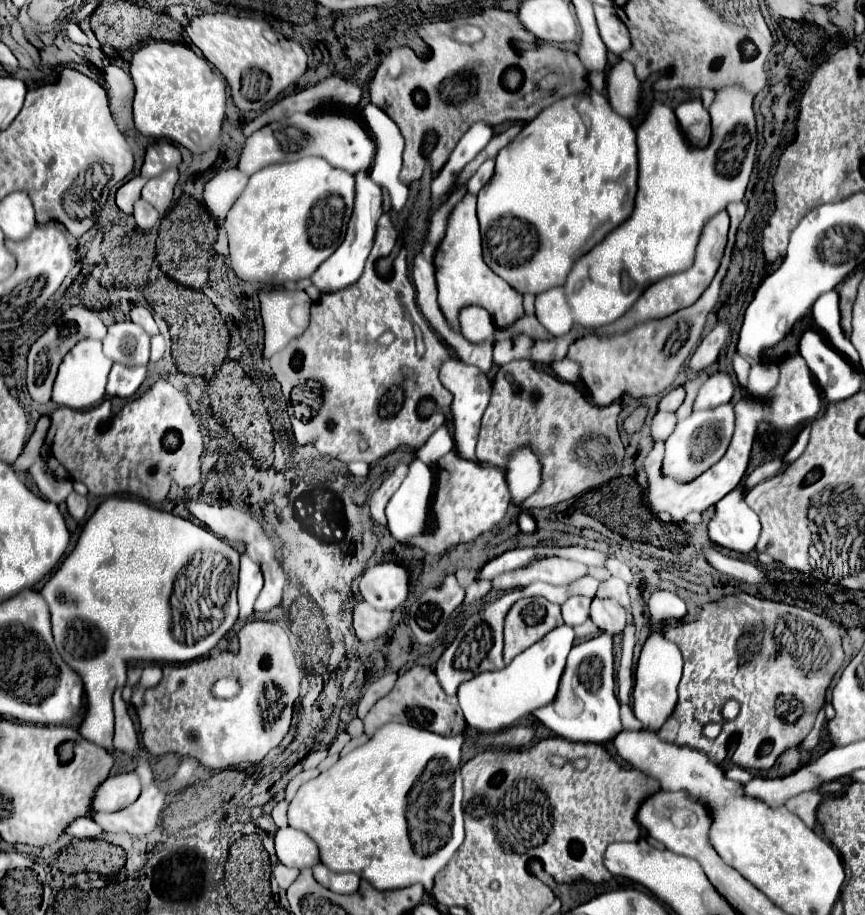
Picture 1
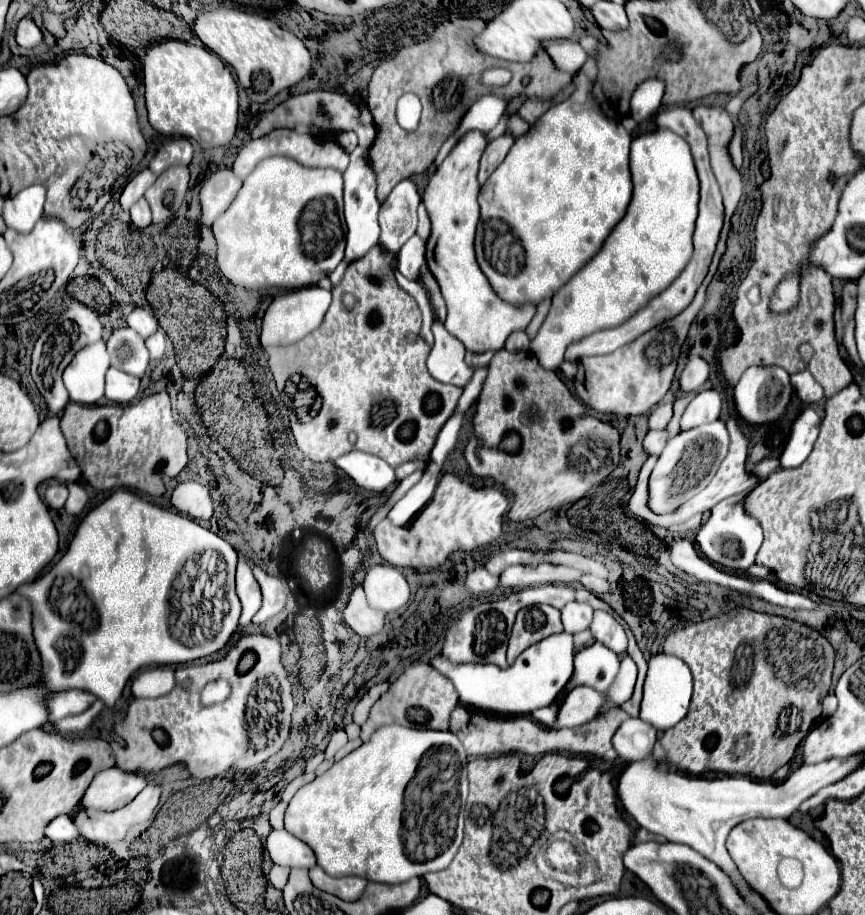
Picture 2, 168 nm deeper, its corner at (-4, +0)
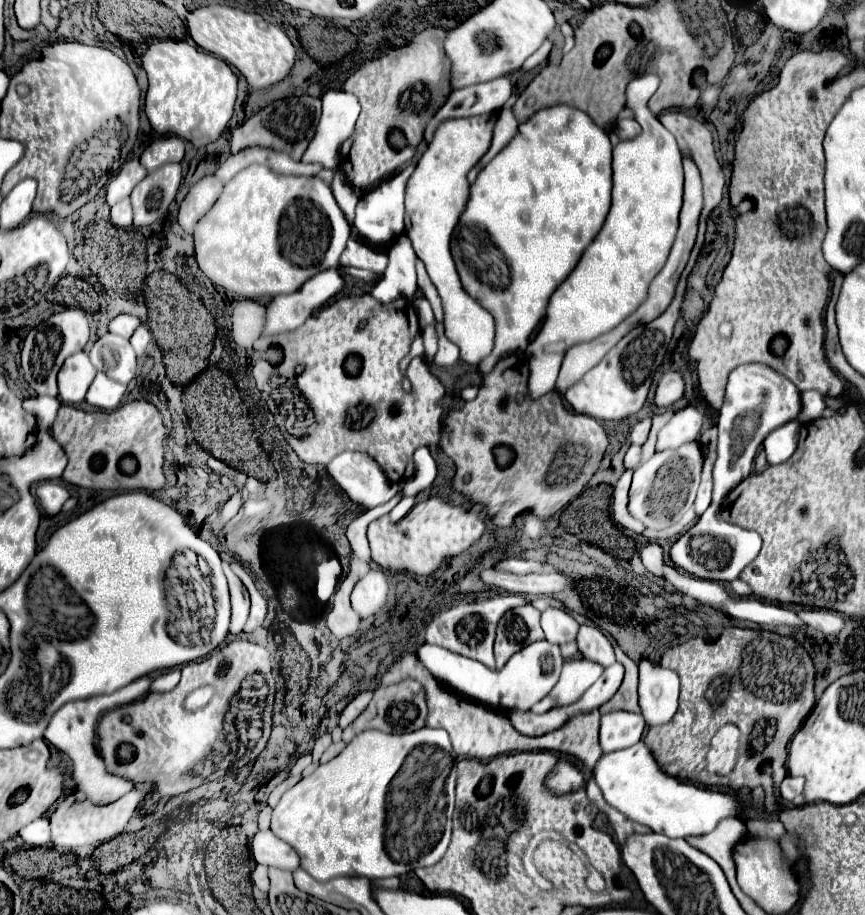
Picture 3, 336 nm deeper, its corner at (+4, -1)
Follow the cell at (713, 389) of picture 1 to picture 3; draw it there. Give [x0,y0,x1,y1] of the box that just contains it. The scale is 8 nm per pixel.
[655,406,703,452]

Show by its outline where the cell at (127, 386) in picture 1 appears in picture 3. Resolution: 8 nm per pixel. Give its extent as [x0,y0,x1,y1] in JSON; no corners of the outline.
[85,372,128,410]

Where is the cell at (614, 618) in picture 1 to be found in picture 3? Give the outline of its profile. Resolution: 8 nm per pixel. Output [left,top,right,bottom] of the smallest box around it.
[577,626,615,668]

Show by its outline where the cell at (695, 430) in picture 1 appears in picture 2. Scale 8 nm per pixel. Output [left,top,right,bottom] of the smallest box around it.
[649,419,729,513]

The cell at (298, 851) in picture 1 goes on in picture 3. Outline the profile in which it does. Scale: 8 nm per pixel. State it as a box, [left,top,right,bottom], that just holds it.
[251,830,299,870]

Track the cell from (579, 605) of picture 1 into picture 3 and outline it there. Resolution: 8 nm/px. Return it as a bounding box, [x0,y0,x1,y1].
[541,608,579,644]

